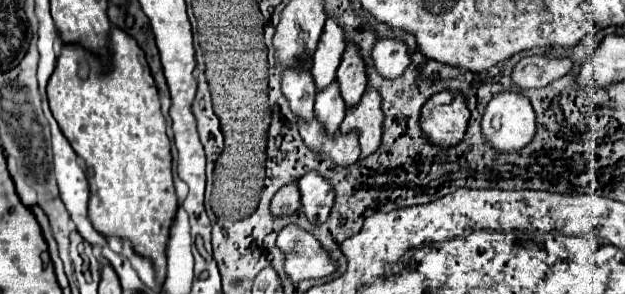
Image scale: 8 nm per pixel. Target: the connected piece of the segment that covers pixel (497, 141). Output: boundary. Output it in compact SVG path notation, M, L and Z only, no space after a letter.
M503 91L495 95L483 113L481 133L485 143L489 143L489 147L493 147L495 151L501 151L501 153L521 151L525 145L531 143L535 135L535 113L529 99L517 91Z

